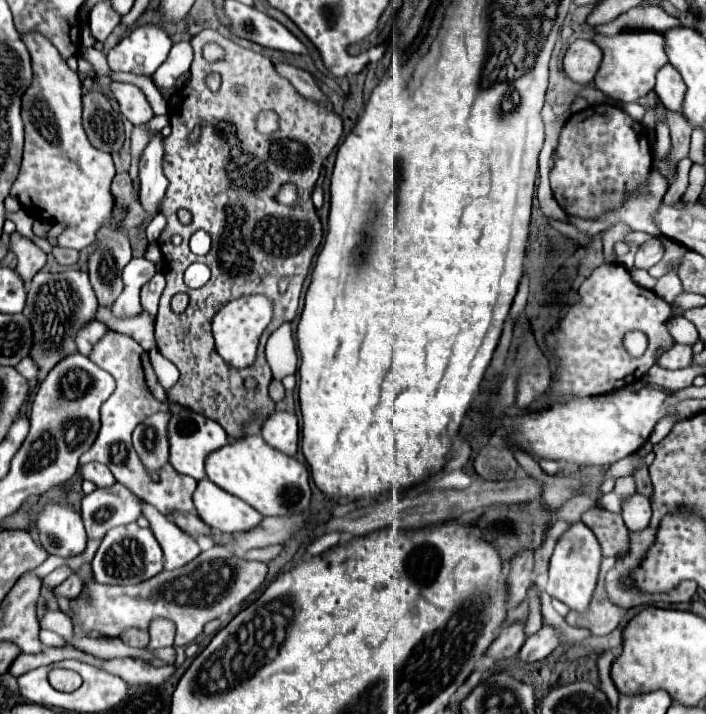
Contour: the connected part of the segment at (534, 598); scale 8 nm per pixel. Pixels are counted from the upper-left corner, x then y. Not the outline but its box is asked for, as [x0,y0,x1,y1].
[526,589,542,637]

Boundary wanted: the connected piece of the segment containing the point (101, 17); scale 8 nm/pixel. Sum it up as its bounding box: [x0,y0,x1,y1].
[90,5,120,41]

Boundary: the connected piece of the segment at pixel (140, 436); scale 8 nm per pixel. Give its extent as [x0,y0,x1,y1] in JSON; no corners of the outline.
[132,413,170,479]

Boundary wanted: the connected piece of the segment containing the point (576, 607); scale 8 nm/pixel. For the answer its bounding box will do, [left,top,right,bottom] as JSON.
[546,521,602,613]

